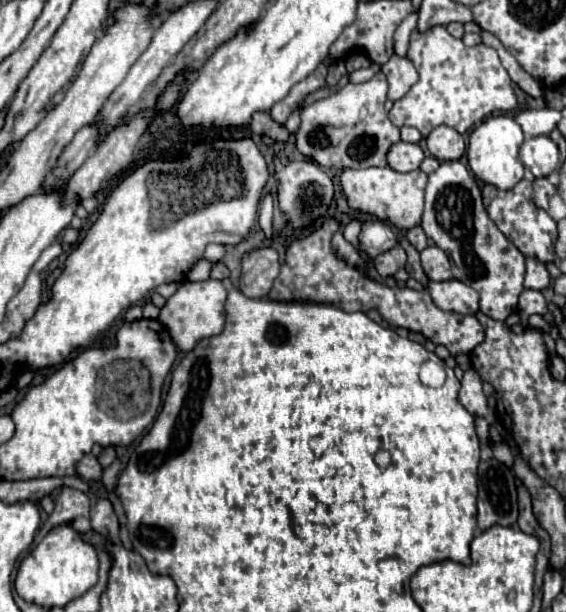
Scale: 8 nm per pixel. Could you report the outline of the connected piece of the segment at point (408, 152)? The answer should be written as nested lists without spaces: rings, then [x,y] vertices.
[[[397,142],[387,152],[387,164],[397,172],[411,172],[411,170],[419,168],[423,158],[425,158],[425,154],[423,154],[421,146],[409,144],[409,142]]]

